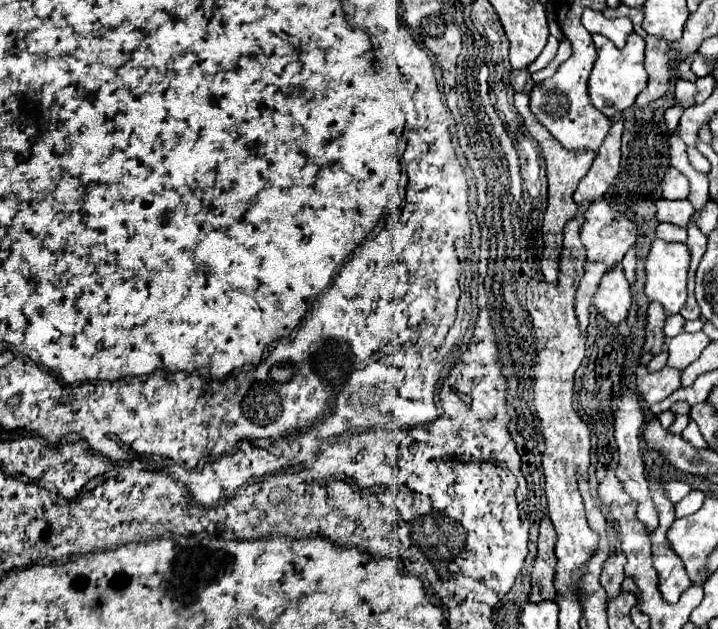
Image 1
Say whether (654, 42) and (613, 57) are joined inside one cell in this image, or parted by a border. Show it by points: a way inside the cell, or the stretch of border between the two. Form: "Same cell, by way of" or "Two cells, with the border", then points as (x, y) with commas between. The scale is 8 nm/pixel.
Two cells, with the border (635, 104), (636, 97), (642, 91), (644, 91), (648, 84), (648, 74), (646, 68), (644, 67), (644, 39)

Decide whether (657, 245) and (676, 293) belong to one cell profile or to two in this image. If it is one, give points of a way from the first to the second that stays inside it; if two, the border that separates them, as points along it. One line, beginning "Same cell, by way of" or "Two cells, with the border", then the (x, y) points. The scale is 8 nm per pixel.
Same cell, by way of (667, 270)

